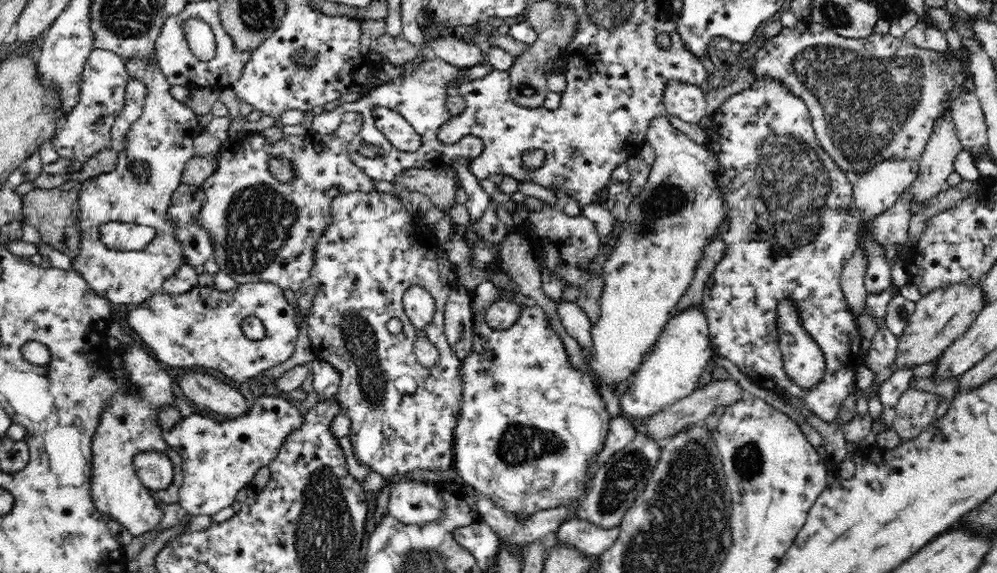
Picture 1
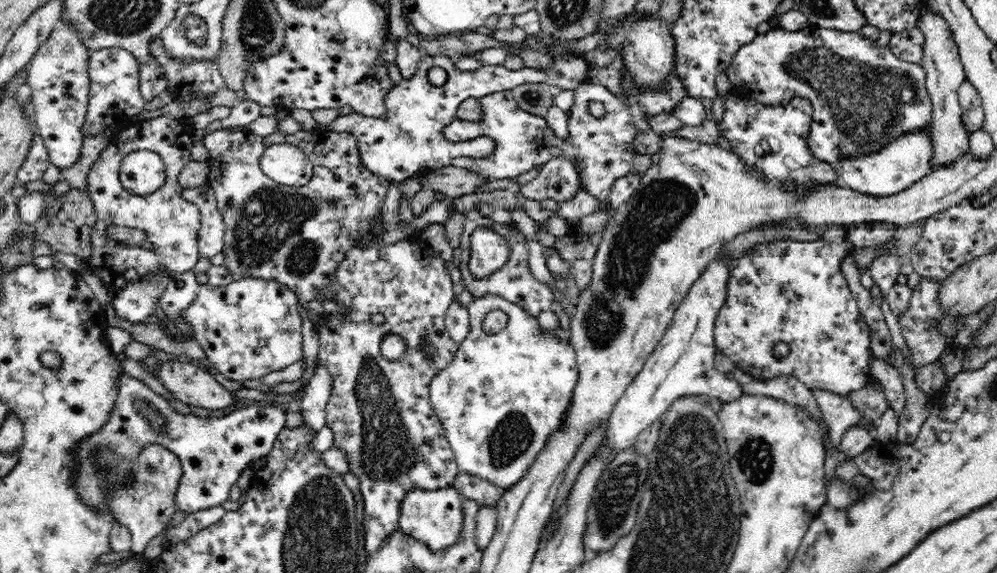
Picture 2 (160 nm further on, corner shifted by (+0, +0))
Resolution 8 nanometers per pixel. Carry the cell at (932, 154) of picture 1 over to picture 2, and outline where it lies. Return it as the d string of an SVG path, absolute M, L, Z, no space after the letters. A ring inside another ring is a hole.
M921 2L920 5L921 11L917 18L917 28L925 36L921 65L925 70L925 87L933 104L930 124L926 128L929 146L931 146L929 168L938 170L940 166L950 166L956 159L962 158L963 154L969 151L970 134L961 119L961 106L957 93L960 85L966 79L966 73L949 26L940 18L940 13L935 10L932 2Z

